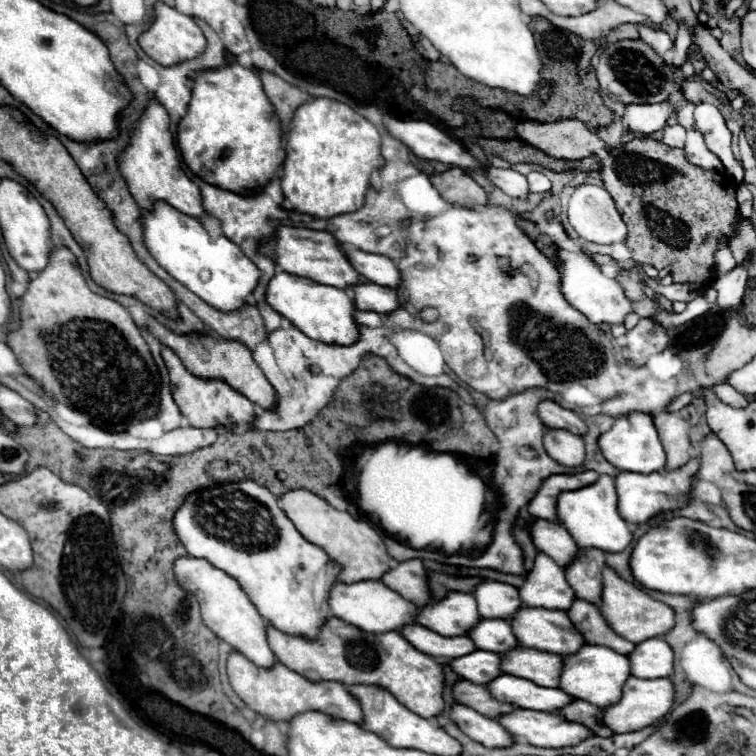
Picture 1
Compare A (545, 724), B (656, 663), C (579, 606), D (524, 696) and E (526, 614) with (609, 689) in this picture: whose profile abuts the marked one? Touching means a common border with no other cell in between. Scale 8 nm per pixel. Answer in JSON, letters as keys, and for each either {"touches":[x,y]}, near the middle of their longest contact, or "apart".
{"A":"apart","B":{"touches":[629,666]},"C":{"touches":[608,647]},"D":{"touches":[566,692]},"E":{"touches":[577,651]}}

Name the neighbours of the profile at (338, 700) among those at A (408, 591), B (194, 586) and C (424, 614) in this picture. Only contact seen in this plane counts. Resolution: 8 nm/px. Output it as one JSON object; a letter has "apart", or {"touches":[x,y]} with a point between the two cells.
{"A":"apart","B":{"touches":[252,661]},"C":"apart"}

